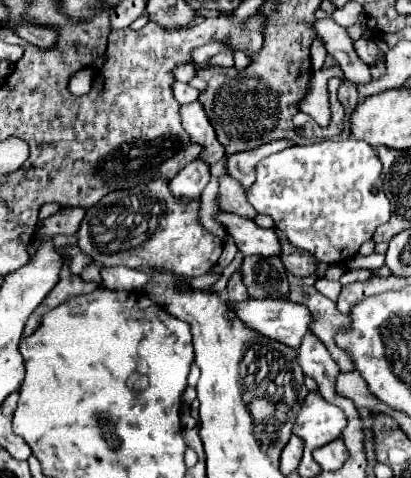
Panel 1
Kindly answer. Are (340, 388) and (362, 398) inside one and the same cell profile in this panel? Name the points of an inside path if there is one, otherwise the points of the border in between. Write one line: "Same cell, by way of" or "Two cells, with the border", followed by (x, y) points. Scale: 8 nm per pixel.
Same cell, by way of (352, 389)

